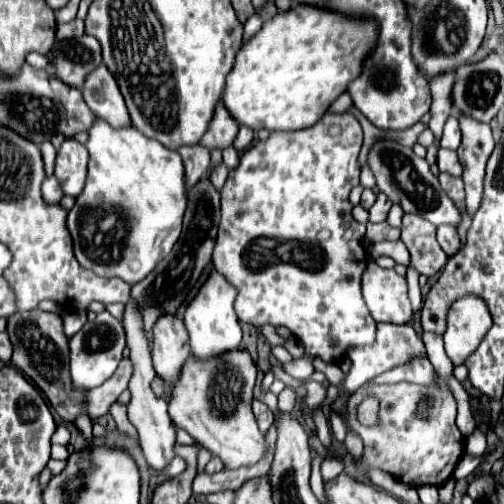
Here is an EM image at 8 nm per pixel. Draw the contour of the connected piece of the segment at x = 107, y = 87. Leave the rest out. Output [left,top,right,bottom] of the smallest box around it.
[83,65,131,129]

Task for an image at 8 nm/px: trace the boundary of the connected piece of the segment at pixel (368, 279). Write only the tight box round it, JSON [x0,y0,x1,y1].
[363,261,413,323]

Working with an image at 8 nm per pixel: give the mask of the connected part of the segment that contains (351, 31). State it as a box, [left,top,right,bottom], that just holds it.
[223,3,377,131]

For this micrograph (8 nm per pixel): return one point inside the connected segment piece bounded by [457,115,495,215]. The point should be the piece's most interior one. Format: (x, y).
(477, 144)

